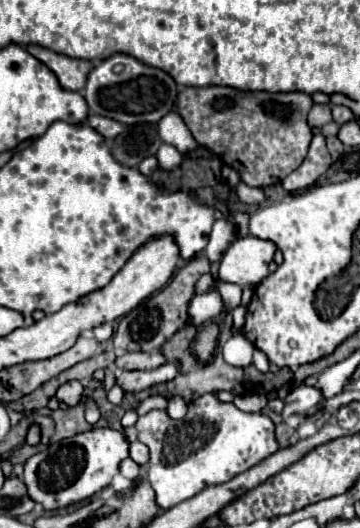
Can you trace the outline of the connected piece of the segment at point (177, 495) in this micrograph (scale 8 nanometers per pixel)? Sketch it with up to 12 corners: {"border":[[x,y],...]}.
{"border":[[205,394],[139,416],[163,510],[279,450],[261,412]]}

